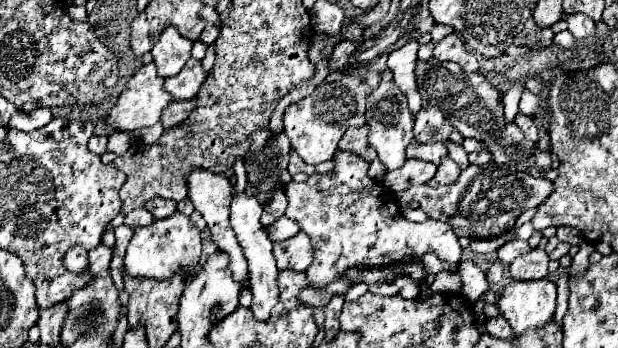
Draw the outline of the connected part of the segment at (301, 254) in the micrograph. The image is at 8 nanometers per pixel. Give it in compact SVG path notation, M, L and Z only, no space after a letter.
M298 232L296 236L274 244L274 258L278 270L296 270L304 272L312 264L312 244L306 232Z

